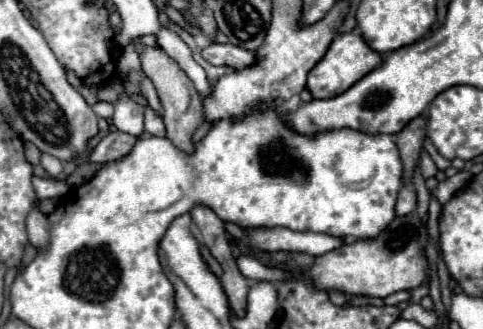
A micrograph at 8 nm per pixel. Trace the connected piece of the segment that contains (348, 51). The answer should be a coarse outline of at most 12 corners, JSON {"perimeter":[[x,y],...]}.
{"perimeter":[[357,33],[337,35],[309,71],[313,99],[345,93],[381,63]]}

